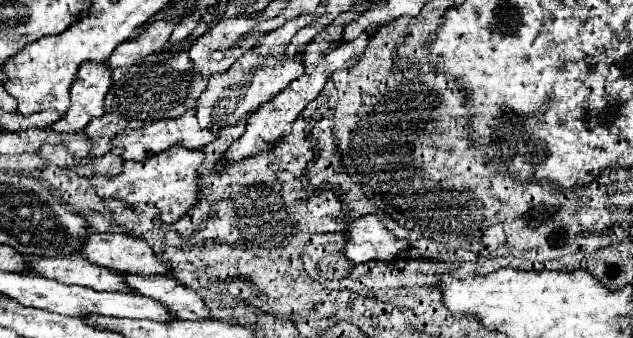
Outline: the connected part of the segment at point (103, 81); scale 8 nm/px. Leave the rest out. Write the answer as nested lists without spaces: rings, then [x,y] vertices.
[[[83,63],[71,83],[71,105],[51,129],[57,133],[75,133],[91,119],[103,115],[103,99],[111,85],[111,75],[101,63]]]

